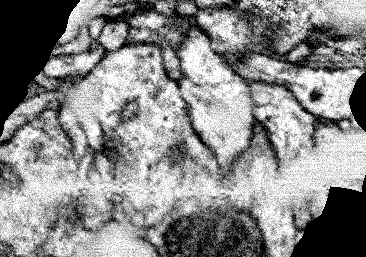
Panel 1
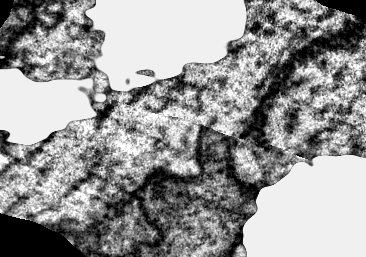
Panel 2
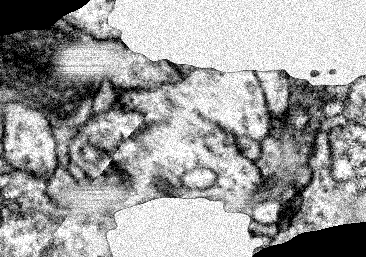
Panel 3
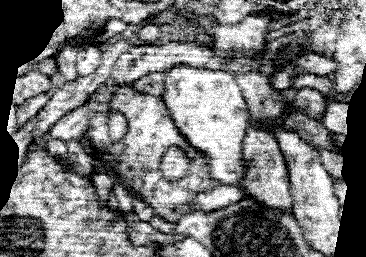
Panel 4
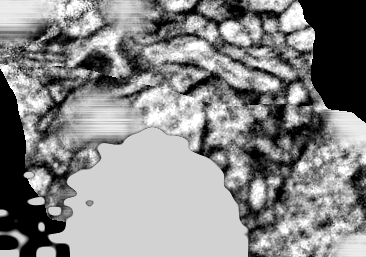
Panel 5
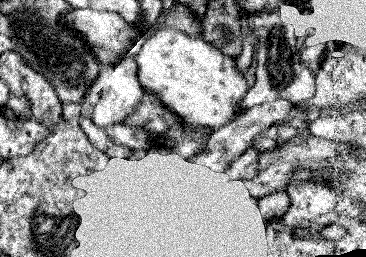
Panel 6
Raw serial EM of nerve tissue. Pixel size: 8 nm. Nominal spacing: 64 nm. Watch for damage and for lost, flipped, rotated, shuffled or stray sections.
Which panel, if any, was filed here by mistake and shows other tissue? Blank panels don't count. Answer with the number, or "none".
2

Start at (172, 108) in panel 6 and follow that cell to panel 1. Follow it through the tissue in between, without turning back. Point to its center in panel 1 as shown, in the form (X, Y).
(218, 98)

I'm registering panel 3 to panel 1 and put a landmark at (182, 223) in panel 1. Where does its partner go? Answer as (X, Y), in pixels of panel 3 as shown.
(78, 107)

